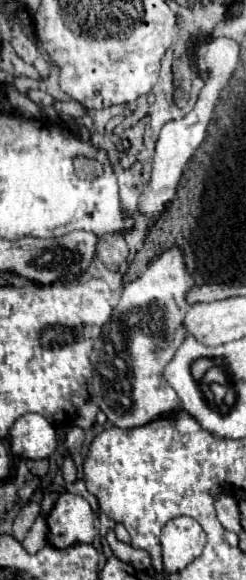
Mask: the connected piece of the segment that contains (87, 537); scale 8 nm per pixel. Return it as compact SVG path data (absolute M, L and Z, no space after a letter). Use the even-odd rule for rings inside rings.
M61 493L47 515L47 543L57 549L67 549L77 543L93 543L95 513L81 495Z

